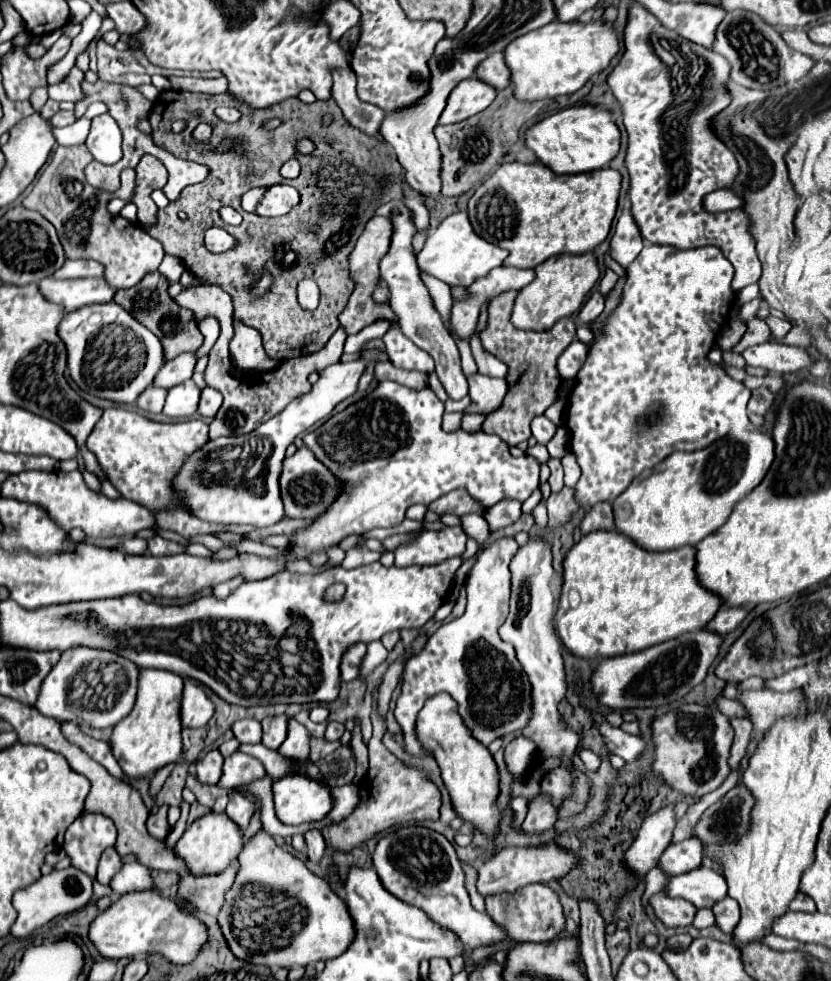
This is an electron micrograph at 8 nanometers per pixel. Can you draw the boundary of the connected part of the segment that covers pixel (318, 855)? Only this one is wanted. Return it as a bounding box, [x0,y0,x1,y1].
[304,830,326,864]

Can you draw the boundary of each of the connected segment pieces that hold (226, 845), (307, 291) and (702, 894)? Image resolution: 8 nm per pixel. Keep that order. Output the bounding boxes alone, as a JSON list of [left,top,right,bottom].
[[174,812,244,874],[297,278,320,310],[664,866,728,908]]

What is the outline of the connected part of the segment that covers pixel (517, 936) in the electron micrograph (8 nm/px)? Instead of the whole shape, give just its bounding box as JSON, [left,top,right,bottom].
[486,884,564,942]

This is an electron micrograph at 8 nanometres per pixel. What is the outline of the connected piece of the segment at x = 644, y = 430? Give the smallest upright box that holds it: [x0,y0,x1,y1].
[566,246,750,506]

